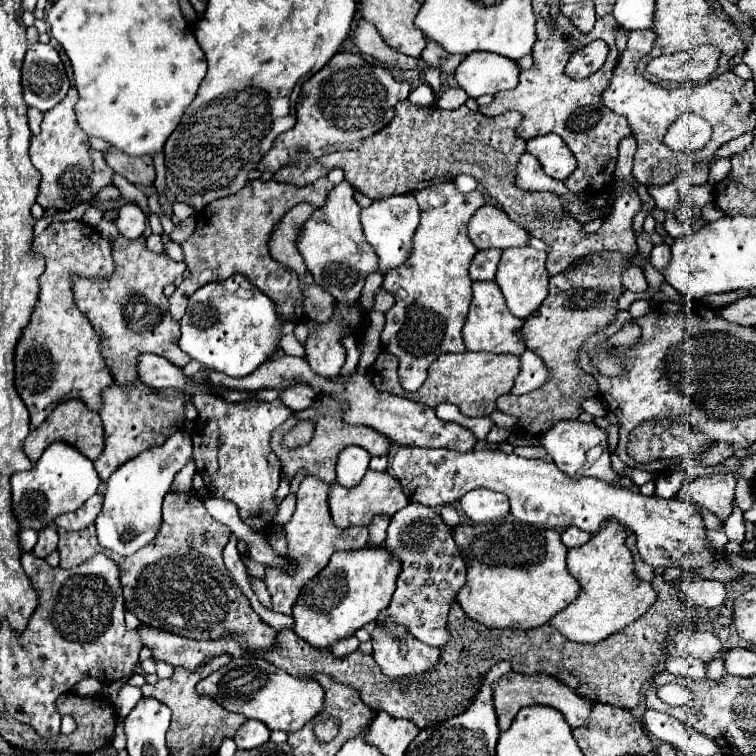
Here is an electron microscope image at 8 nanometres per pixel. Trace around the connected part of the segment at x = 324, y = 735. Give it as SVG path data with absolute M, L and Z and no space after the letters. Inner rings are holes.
M328 719L328 721L320 721L316 727L314 727L314 731L316 731L316 737L318 737L318 741L330 741L338 731L336 731L336 721L332 721L332 719Z

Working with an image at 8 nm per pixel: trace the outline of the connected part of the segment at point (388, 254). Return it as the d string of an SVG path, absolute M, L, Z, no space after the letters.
M406 193L406 195L396 195L396 197L382 199L382 201L374 201L370 207L362 209L360 217L362 217L366 241L374 247L376 255L380 257L382 275L386 275L388 271L404 265L404 261L408 259L408 255L412 251L414 231L418 227L418 219L420 219L418 203L416 203L414 195Z

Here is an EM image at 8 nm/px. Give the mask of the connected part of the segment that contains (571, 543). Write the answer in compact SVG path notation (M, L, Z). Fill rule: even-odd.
M568 527L568 529L562 533L562 543L564 543L568 549L572 549L572 547L584 545L590 537L592 537L592 533L586 533L586 531L578 529L578 527Z

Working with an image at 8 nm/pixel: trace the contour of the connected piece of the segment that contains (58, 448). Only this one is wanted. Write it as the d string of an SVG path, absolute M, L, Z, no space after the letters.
M50 443L50 447L44 449L42 457L34 463L34 467L30 471L20 471L10 477L10 485L12 485L12 513L14 513L20 529L42 531L44 527L54 525L56 517L60 517L68 511L76 511L86 499L90 499L98 491L100 477L94 469L92 461L86 459L84 455L80 455L80 451L76 451L76 447L68 447L68 443Z

